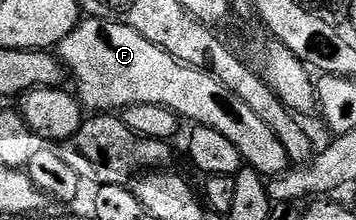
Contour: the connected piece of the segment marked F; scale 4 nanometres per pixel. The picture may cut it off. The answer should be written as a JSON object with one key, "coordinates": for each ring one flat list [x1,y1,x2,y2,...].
{"coordinates":[[83,18,76,30,58,44,56,55,69,78,70,75,74,78,78,86,76,94,83,108,106,113,111,109,131,107,133,103,167,107,183,120,191,119,191,124,216,129,216,133,228,137,242,154,245,166,259,175,277,177,286,174,288,160,280,137,276,137,276,133,272,133,272,129,264,125,264,121,260,121,232,89,220,85,216,77,173,59,163,47,157,47,123,23]]}

